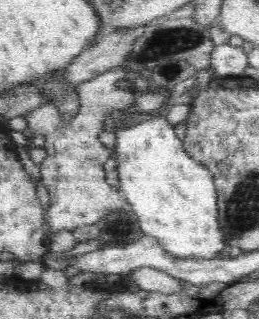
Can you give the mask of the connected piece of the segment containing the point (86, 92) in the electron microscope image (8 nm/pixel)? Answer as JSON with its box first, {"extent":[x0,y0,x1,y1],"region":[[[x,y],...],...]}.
{"extent":[23,66,138,241],"region":[[[116,66],[106,70],[94,79],[78,85],[80,109],[74,117],[63,121],[55,103],[46,103],[23,117],[27,121],[27,135],[43,135],[46,138],[44,149],[47,154],[41,161],[41,182],[48,190],[50,207],[44,217],[49,227],[48,241],[58,230],[74,230],[84,225],[97,224],[112,212],[126,210],[119,188],[110,186],[105,180],[104,163],[110,159],[112,149],[104,146],[98,135],[103,131],[104,121],[110,113],[128,109],[134,104],[138,92],[127,85],[119,87],[118,81],[125,80],[126,70]]]}

